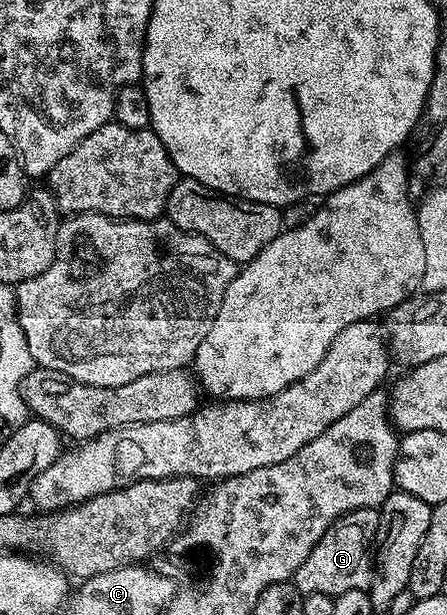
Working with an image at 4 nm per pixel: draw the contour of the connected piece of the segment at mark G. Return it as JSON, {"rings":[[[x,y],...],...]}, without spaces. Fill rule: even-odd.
{"rings":[[[378,509],[354,510],[341,516],[327,529],[325,536],[317,540],[313,552],[305,556],[305,564],[297,568],[293,579],[295,586],[303,595],[325,592],[334,596],[341,592],[353,592],[354,590],[370,591],[373,547],[376,545],[378,533]]]}

